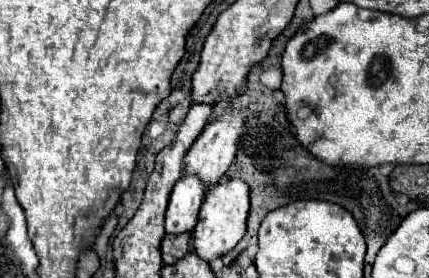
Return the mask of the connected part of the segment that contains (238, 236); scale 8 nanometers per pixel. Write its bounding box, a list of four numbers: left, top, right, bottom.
[193,179,249,261]

